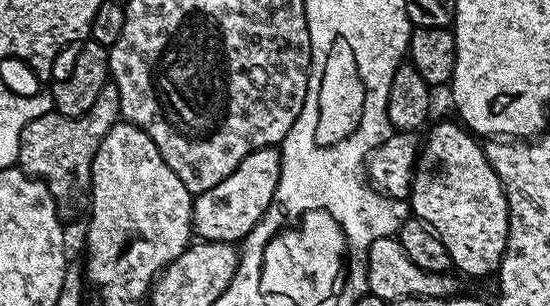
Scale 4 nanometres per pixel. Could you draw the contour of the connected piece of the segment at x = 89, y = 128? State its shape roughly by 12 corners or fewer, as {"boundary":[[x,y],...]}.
{"boundary":[[105,84],[91,110],[27,126],[17,164],[51,190],[62,222],[86,215],[91,166],[121,120]]}

